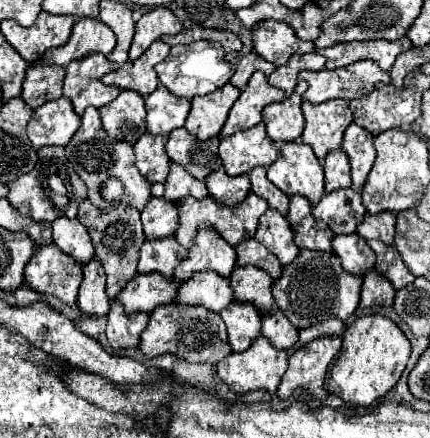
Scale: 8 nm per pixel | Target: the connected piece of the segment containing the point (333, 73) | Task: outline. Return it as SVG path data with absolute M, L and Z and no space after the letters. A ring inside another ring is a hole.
M371 60L355 62L337 70L319 70L319 72L303 70L299 72L299 78L309 84L307 92L303 94L303 100L309 100L311 104L321 104L335 98L353 100L375 90L375 84L379 82L383 84L391 82L389 74L383 72Z

